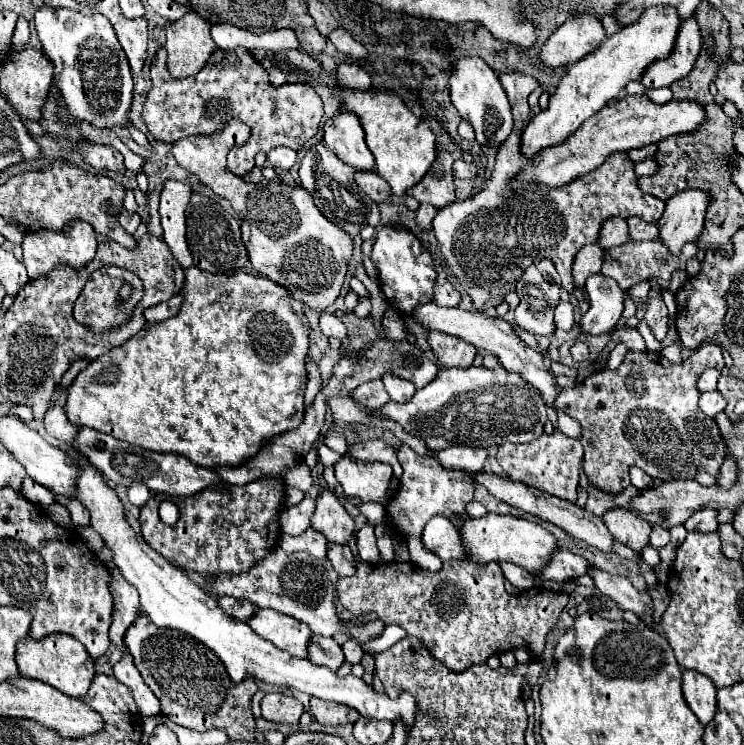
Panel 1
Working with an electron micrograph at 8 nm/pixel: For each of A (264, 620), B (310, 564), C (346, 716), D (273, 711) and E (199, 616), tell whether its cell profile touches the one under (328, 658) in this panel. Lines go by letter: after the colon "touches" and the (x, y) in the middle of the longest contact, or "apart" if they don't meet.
A: touches (308, 646)
B: touches (321, 635)
C: apart
D: apart
E: touches (321, 665)

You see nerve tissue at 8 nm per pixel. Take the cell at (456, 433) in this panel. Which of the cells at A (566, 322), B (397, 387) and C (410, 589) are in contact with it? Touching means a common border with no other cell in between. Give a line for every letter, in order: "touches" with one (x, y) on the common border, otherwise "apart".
A: apart
B: touches (405, 401)
C: apart

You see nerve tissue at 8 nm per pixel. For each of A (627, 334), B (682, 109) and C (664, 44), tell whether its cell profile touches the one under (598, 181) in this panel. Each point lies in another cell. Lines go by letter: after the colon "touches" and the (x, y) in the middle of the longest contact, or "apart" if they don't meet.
A: apart
B: touches (564, 184)
C: touches (520, 140)

